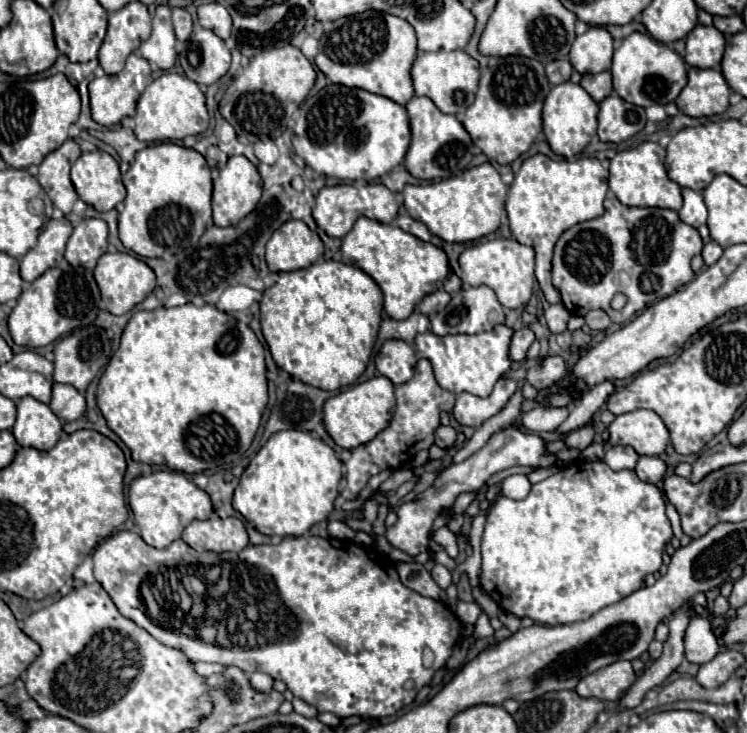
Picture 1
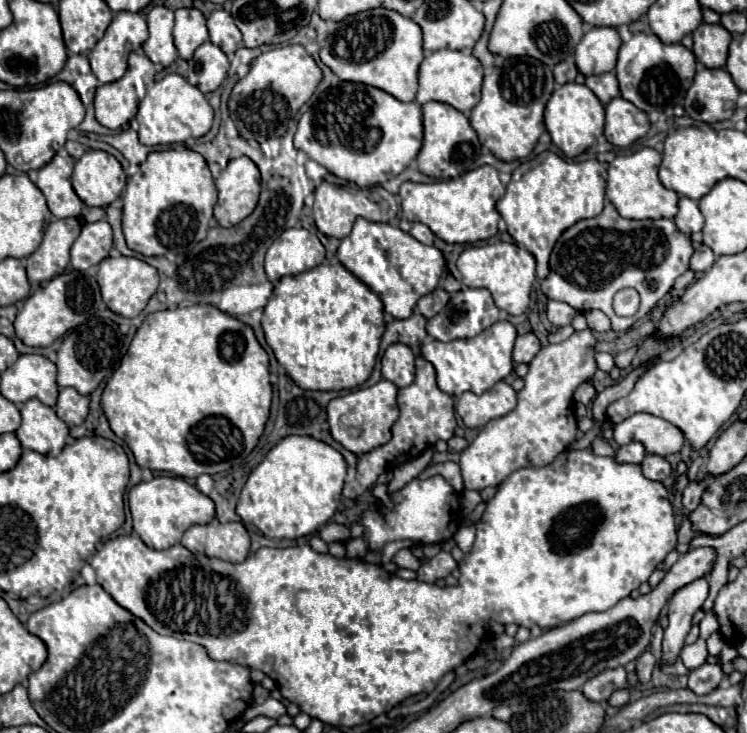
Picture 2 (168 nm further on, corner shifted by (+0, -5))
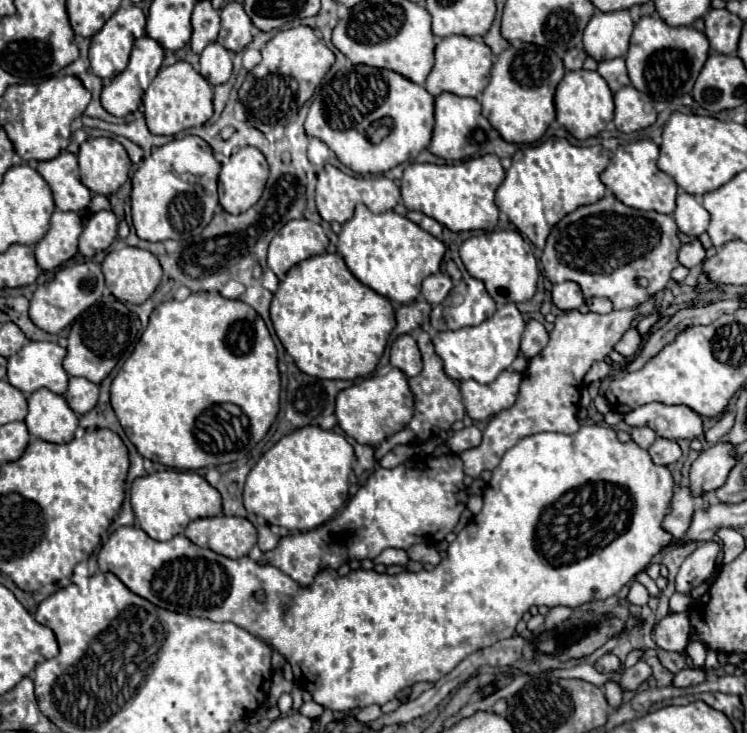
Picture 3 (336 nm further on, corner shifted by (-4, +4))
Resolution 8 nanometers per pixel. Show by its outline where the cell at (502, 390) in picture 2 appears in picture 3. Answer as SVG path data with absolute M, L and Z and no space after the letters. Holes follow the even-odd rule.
M503 371L493 383L481 385L473 379L461 383L463 405L471 419L483 421L503 409L513 407L519 393L521 375L515 371Z

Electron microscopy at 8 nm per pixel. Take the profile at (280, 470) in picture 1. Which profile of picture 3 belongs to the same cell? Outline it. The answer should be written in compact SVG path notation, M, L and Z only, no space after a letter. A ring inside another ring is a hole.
M303 427L289 435L285 435L281 441L277 441L249 471L245 489L243 489L243 503L249 513L261 515L269 525L279 525L287 529L297 531L311 531L325 521L329 521L347 499L349 491L349 473L353 463L353 447L349 441L335 431L325 431L319 427Z

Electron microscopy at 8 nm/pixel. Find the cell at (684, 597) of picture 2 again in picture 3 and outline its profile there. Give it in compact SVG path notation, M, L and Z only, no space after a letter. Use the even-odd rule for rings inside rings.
M707 541L703 545L699 545L681 565L677 579L675 579L675 587L677 593L689 595L691 589L699 587L701 583L705 583L717 565L717 553L719 553L719 545L713 541Z

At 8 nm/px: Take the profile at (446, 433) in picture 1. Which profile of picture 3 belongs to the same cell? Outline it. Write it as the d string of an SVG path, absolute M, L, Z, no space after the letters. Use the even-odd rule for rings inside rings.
M465 427L461 431L451 433L445 443L451 447L453 453L461 453L461 451L471 449L481 443L481 431L477 427Z

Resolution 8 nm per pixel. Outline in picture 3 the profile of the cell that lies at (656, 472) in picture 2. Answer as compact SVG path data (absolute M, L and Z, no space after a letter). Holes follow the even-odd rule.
M657 439L651 447L649 447L649 455L653 459L653 463L657 465L671 465L681 457L681 449L675 441L669 439Z

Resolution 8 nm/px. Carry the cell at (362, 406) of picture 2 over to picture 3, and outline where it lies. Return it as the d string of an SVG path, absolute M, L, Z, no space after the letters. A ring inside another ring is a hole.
M391 369L383 377L365 377L349 389L337 395L335 415L339 427L357 443L377 447L389 435L401 431L413 415L413 395L407 385L407 377L399 369Z

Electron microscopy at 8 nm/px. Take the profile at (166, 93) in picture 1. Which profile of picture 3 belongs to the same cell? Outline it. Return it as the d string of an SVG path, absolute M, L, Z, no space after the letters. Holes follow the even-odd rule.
M177 61L175 65L159 69L157 77L145 91L143 97L145 121L153 135L177 135L185 129L203 125L213 115L213 91L211 85L201 77L189 63Z

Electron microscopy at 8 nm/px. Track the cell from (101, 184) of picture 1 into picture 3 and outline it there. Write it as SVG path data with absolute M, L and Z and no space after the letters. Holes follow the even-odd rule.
M89 137L79 149L81 183L99 195L113 195L129 179L131 161L123 145L107 137Z

